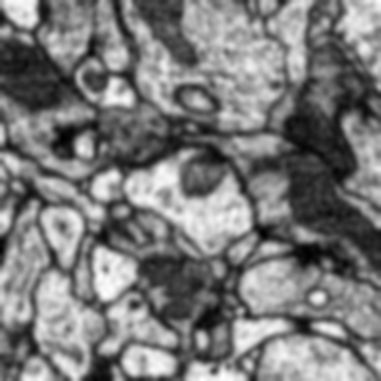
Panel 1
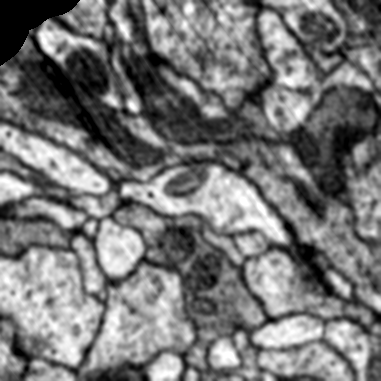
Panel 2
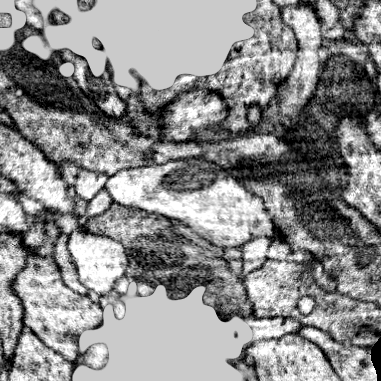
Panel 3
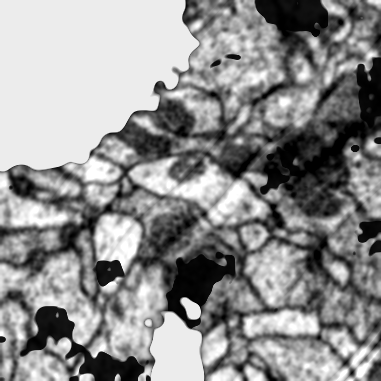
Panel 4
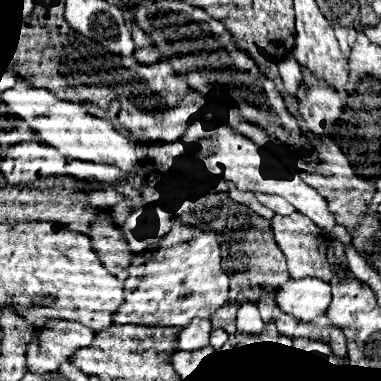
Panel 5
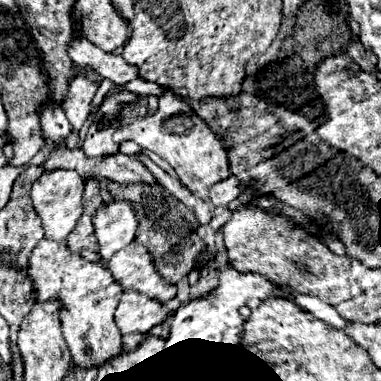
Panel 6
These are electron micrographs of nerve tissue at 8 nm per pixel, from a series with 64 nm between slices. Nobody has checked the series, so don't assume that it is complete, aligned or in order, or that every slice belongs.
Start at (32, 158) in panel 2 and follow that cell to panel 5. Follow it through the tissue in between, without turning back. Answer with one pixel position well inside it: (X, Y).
(69, 127)

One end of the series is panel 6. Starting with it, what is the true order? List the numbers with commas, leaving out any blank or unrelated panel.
6, 1, 3, 4, 2, 5

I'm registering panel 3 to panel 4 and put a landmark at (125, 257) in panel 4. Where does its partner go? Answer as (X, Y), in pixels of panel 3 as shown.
(111, 267)

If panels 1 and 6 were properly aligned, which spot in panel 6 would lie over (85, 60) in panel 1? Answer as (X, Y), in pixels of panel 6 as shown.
(70, 29)

